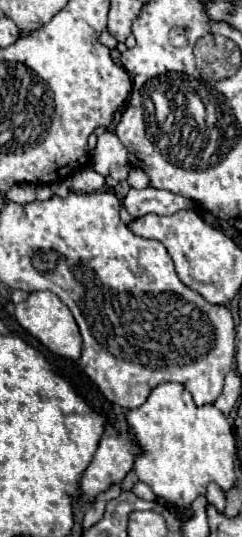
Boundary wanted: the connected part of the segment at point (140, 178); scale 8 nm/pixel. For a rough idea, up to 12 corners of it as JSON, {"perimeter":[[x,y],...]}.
{"perimeter":[[132,168],[128,184],[132,188],[148,188],[150,178],[144,170]]}

